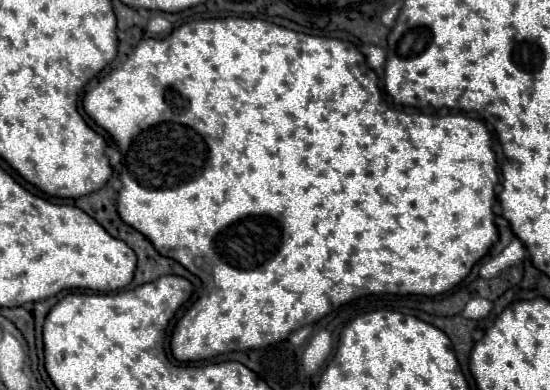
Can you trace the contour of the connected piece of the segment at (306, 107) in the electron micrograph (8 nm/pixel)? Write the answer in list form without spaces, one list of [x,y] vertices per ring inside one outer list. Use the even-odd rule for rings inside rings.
[[[258,18],[188,22],[162,40],[142,40],[118,70],[110,72],[84,96],[82,106],[84,112],[114,138],[122,152],[122,188],[116,200],[122,222],[148,238],[160,256],[180,262],[202,280],[204,294],[178,320],[170,338],[172,356],[179,363],[199,362],[226,352],[244,352],[282,342],[290,332],[326,316],[330,303],[338,308],[368,294],[400,292],[436,296],[446,293],[468,276],[472,266],[498,240],[492,212],[498,174],[494,150],[490,148],[492,138],[486,126],[464,114],[406,114],[388,106],[382,100],[378,76],[366,66],[366,58],[354,44],[344,40],[306,36]],[[196,258],[200,258],[206,268],[200,268]]]

